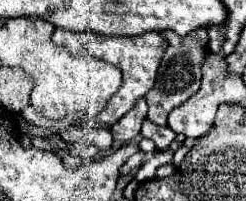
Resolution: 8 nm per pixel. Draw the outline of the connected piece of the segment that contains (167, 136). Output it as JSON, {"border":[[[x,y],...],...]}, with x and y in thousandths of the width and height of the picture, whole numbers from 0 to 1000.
{"border":[[[585,602],[585,632],[577,632],[577,682],[593,692],[618,692],[626,721],[634,721],[634,751],[667,751],[691,731],[691,711],[707,701],[707,652],[691,652],[691,632],[642,632],[642,622],[618,622],[610,602]]]}

